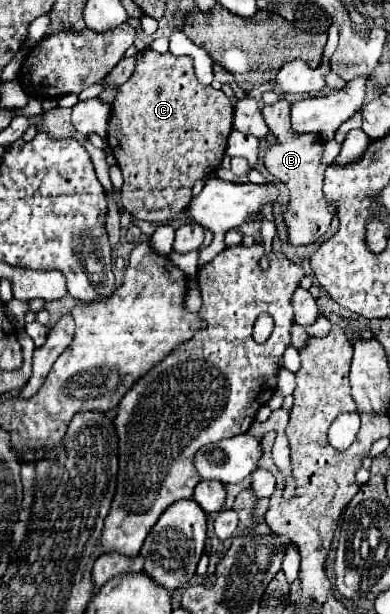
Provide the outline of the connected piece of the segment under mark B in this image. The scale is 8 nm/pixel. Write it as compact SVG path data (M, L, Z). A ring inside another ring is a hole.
M279 99L277 103L263 107L263 119L269 125L271 133L277 137L277 145L265 153L265 167L271 175L275 175L281 183L285 183L291 191L289 207L285 209L283 217L289 227L289 243L293 245L307 245L315 239L323 237L331 217L335 215L335 207L325 199L323 187L323 173L325 165L321 163L323 143L317 135L291 135L289 129L289 101Z

